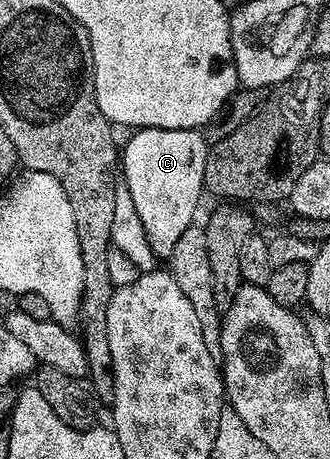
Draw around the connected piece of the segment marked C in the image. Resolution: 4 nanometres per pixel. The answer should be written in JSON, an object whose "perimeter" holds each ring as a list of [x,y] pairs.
{"perimeter":[[[156,127],[140,128],[136,130],[132,135],[134,135],[121,149],[120,158],[120,168],[121,175],[123,178],[123,183],[128,187],[131,199],[133,199],[134,209],[136,210],[139,219],[143,225],[145,233],[149,231],[155,231],[155,235],[159,235],[159,243],[171,243],[171,237],[167,235],[167,231],[179,231],[182,235],[185,229],[194,224],[195,213],[199,205],[199,199],[201,193],[204,194],[204,171],[205,171],[205,161],[207,160],[207,153],[209,150],[209,143],[206,136],[196,128],[191,128],[189,130],[161,130]]]}

